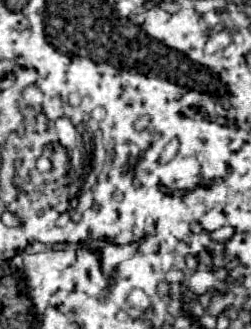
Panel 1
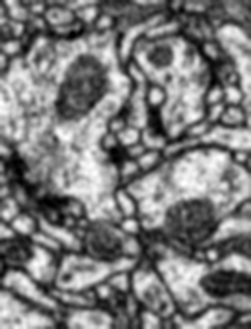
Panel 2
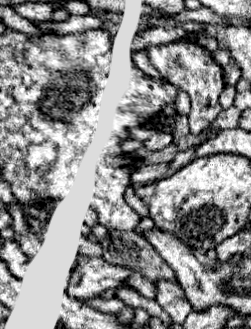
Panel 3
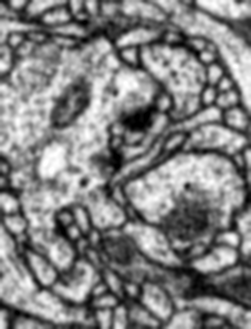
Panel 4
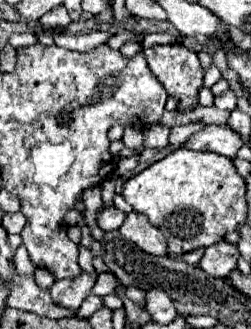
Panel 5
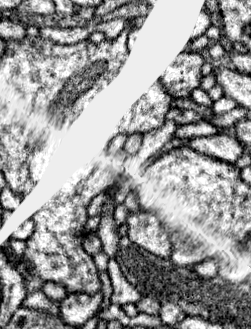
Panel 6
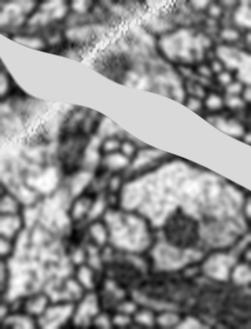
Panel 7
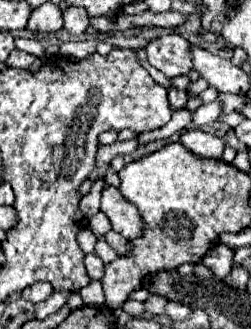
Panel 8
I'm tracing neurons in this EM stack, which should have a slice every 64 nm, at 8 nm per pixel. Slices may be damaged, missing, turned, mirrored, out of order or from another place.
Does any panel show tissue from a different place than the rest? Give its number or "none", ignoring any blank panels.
1

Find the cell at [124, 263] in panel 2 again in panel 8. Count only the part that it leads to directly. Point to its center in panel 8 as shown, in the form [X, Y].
[51, 307]

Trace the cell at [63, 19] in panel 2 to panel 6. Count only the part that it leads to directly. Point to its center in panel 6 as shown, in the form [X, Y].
[40, 5]

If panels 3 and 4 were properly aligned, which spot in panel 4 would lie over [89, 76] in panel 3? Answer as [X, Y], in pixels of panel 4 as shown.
[94, 77]

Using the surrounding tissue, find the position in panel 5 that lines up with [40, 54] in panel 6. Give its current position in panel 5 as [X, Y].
[57, 66]

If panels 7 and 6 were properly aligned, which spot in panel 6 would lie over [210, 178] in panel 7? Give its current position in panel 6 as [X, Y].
[218, 171]

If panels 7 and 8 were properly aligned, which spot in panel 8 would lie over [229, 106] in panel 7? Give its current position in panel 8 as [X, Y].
[215, 123]

